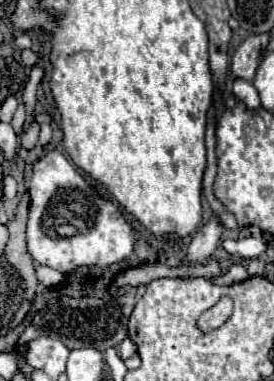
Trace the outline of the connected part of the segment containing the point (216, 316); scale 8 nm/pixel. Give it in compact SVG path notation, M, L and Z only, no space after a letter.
M222 296L212 308L206 310L206 314L200 316L198 326L200 326L200 330L208 332L212 328L222 326L230 318L230 314L232 314L232 300L228 296Z

